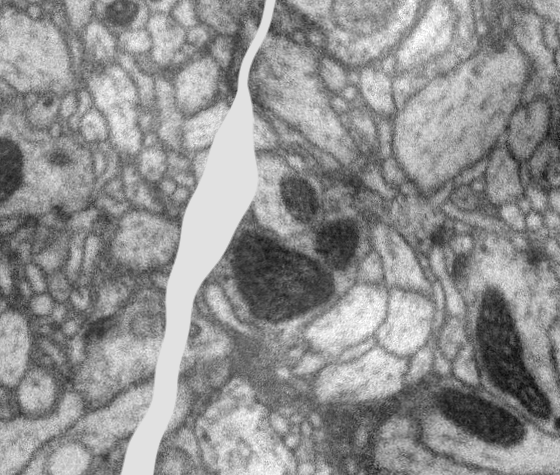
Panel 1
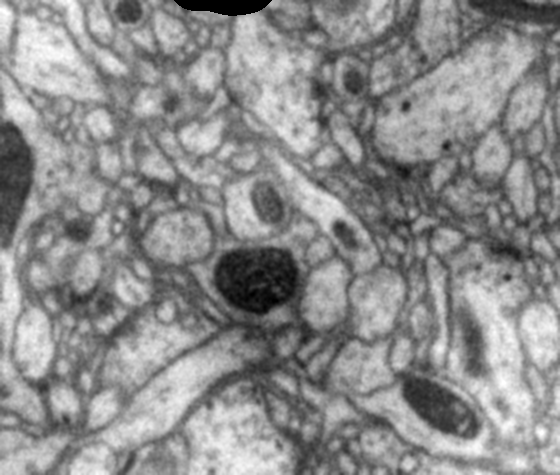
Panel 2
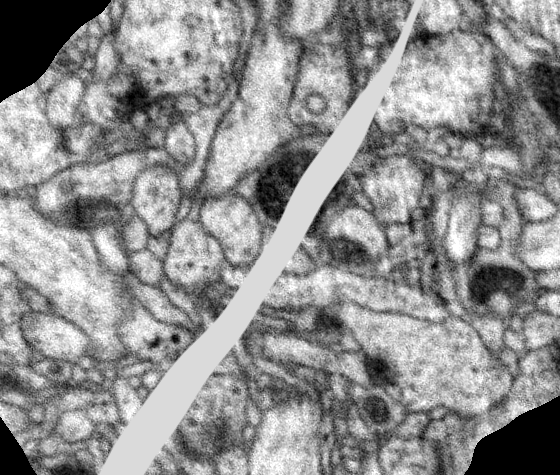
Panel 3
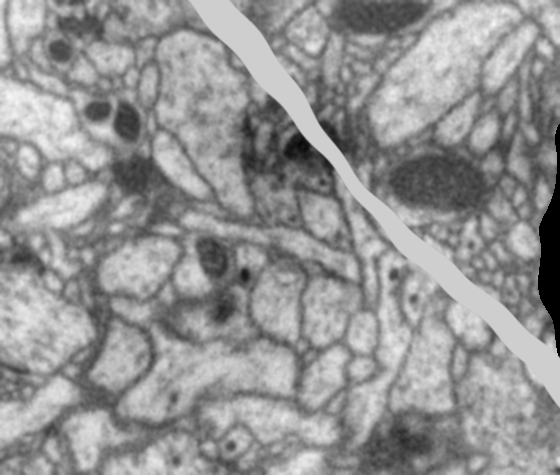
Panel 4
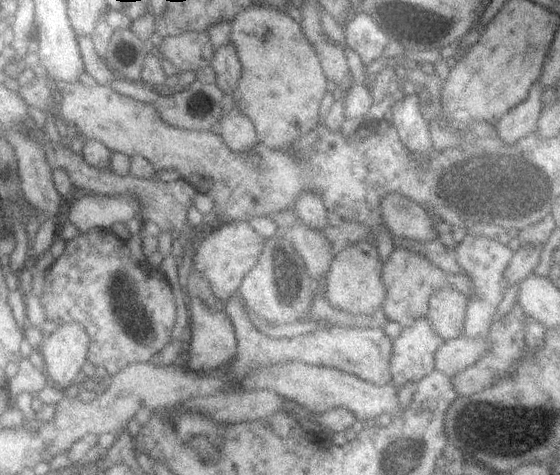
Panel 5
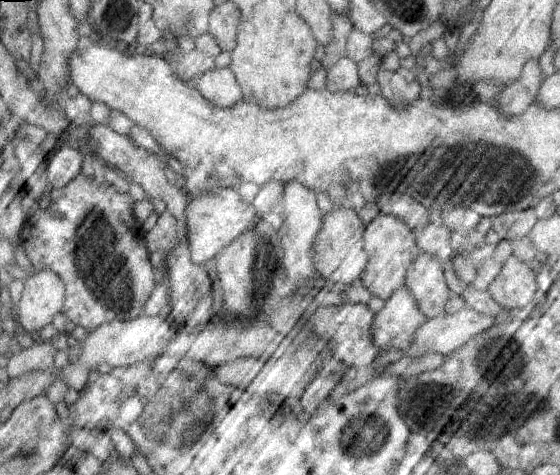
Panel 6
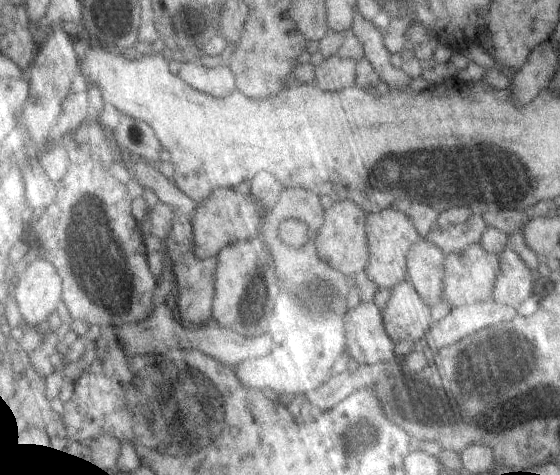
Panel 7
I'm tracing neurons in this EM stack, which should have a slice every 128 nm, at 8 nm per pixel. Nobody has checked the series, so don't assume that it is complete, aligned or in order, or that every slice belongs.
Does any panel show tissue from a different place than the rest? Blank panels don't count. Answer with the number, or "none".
none

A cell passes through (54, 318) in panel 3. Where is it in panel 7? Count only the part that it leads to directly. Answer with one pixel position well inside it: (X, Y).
(515, 285)

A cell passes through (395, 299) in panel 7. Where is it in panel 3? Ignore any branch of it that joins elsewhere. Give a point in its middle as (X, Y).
(156, 195)

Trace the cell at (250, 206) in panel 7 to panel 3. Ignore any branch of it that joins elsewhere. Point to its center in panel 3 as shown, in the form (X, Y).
(392, 187)

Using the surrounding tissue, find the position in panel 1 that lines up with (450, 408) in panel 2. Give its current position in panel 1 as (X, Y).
(478, 413)

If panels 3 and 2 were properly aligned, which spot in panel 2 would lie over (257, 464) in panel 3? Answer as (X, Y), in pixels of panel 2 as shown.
(476, 117)

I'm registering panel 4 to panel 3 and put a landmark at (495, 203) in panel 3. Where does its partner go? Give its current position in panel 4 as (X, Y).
(58, 196)

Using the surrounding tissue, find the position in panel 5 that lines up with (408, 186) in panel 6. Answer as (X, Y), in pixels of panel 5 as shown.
(424, 205)

